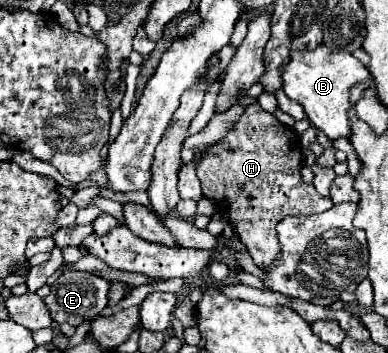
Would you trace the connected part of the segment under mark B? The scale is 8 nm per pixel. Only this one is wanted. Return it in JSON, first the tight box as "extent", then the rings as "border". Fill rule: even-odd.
{"extent":[283,45,371,141],"border":[[[319,45],[313,51],[295,51],[291,53],[289,65],[283,69],[283,91],[289,99],[295,99],[303,105],[309,121],[323,131],[329,139],[349,139],[351,141],[351,87],[371,79],[369,69],[349,53],[329,51],[325,45]]]}

